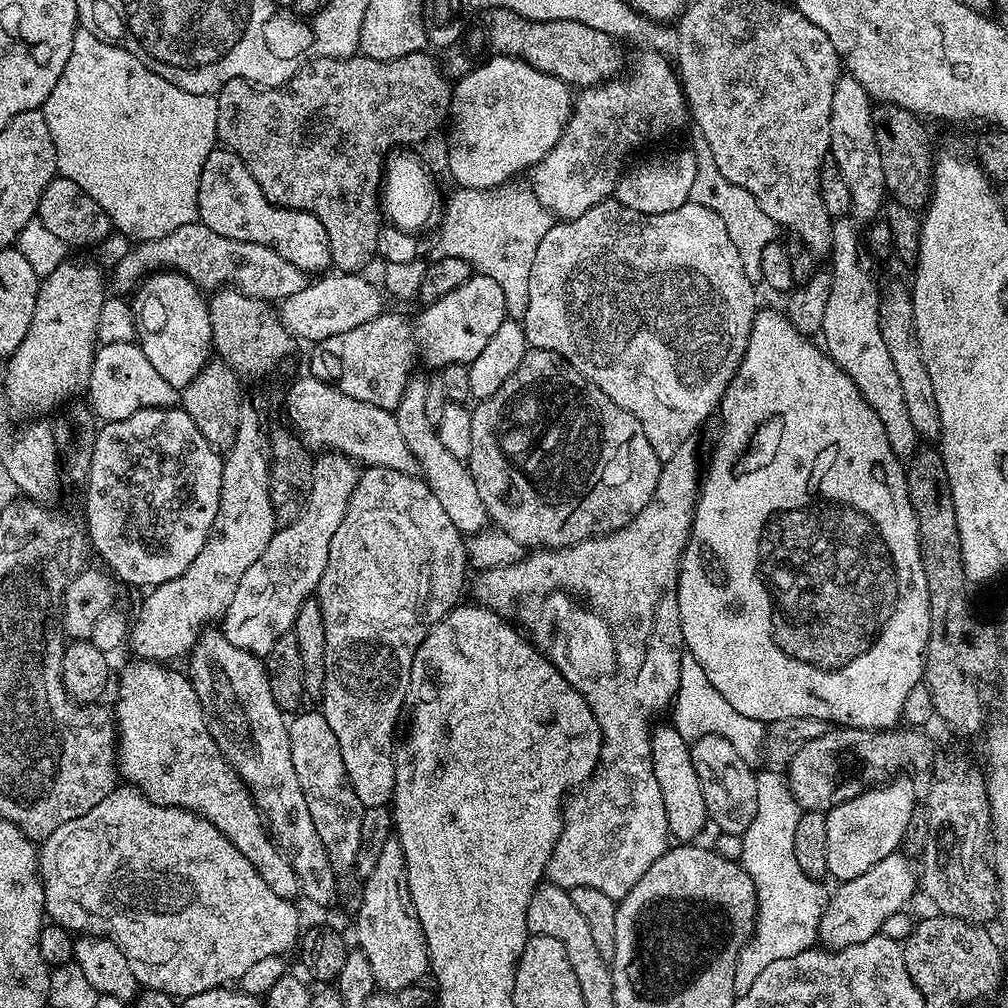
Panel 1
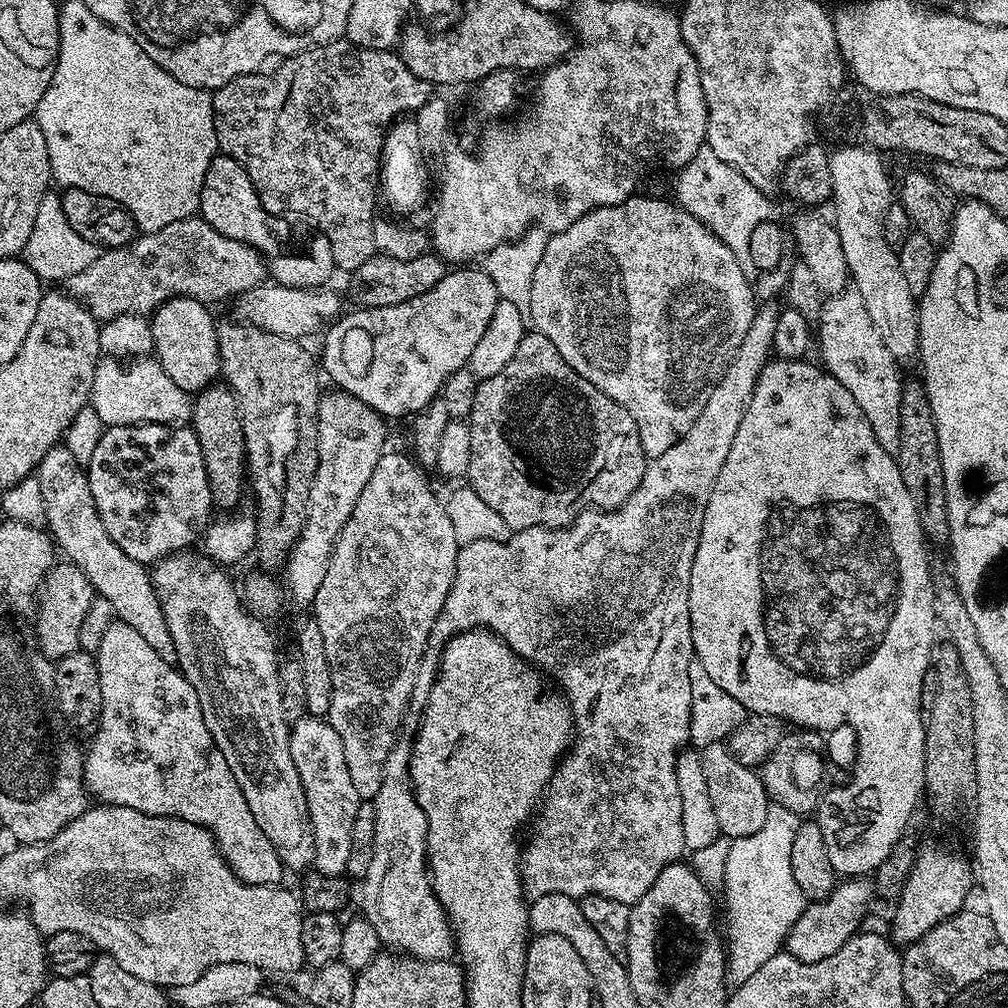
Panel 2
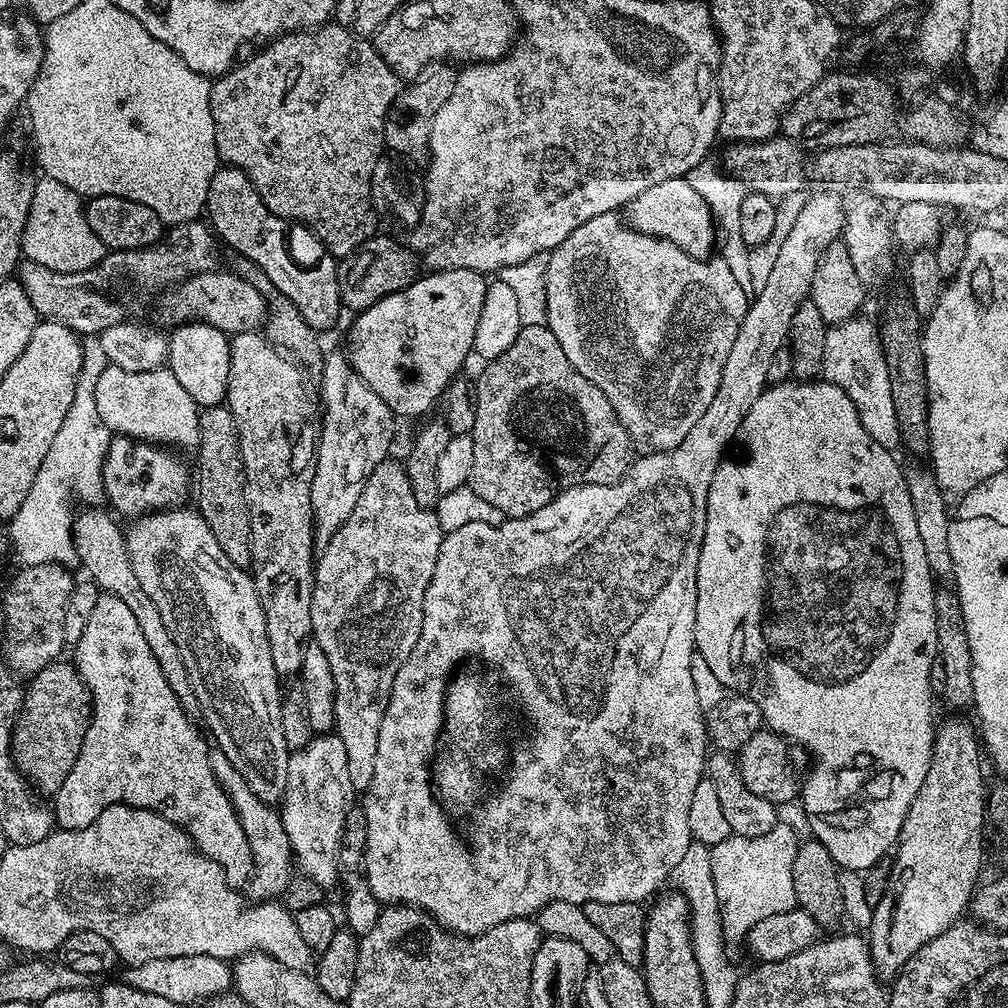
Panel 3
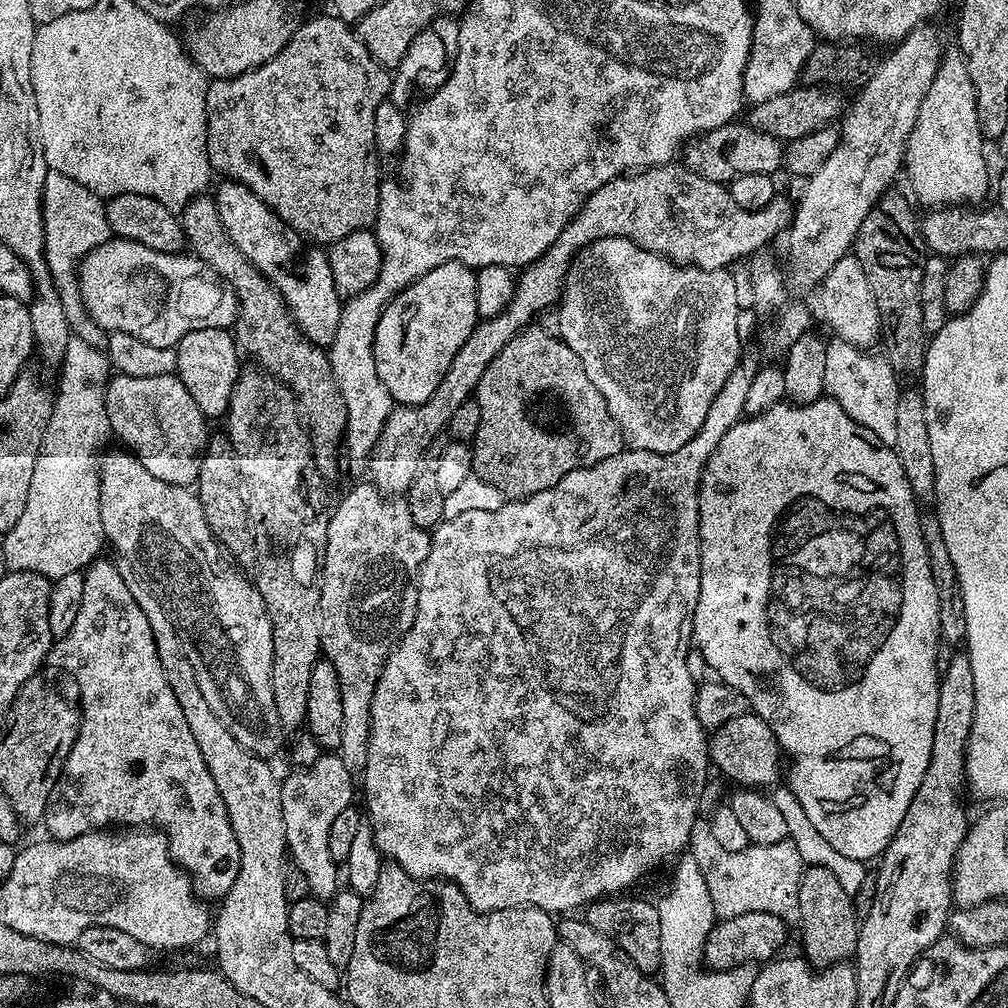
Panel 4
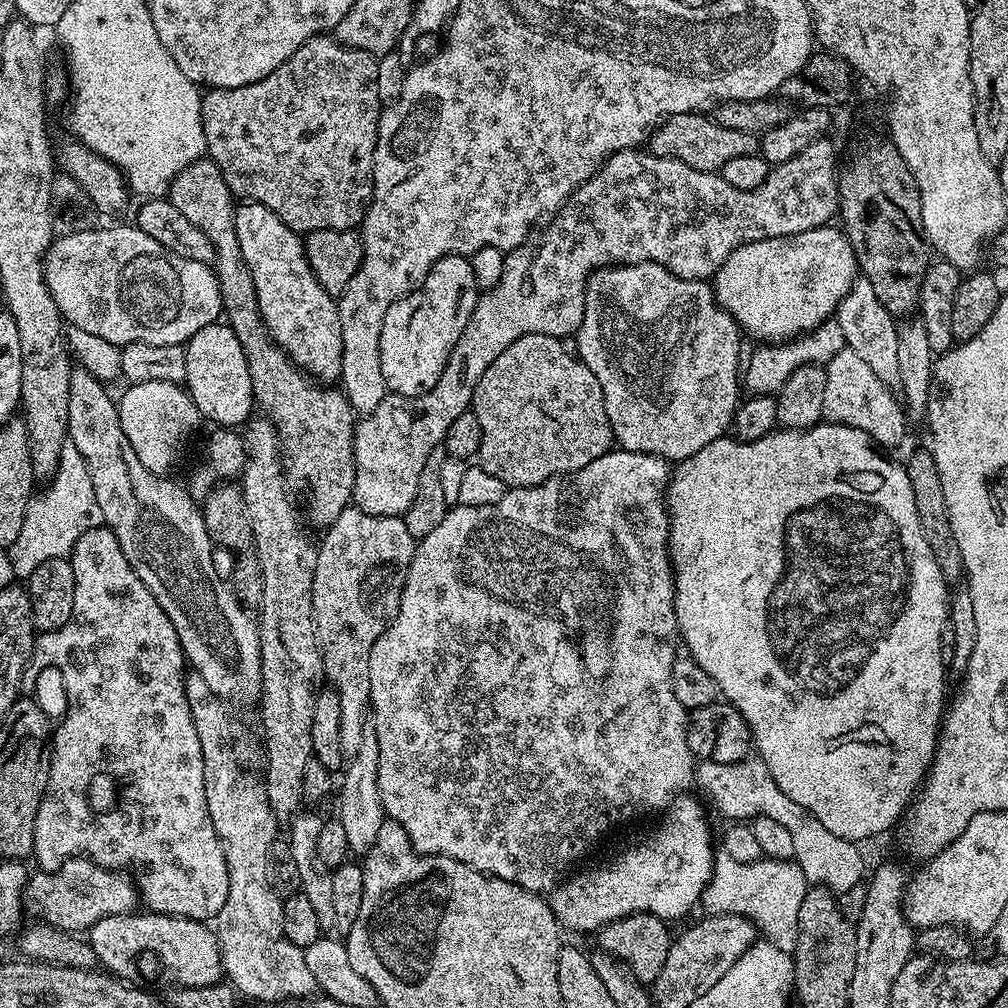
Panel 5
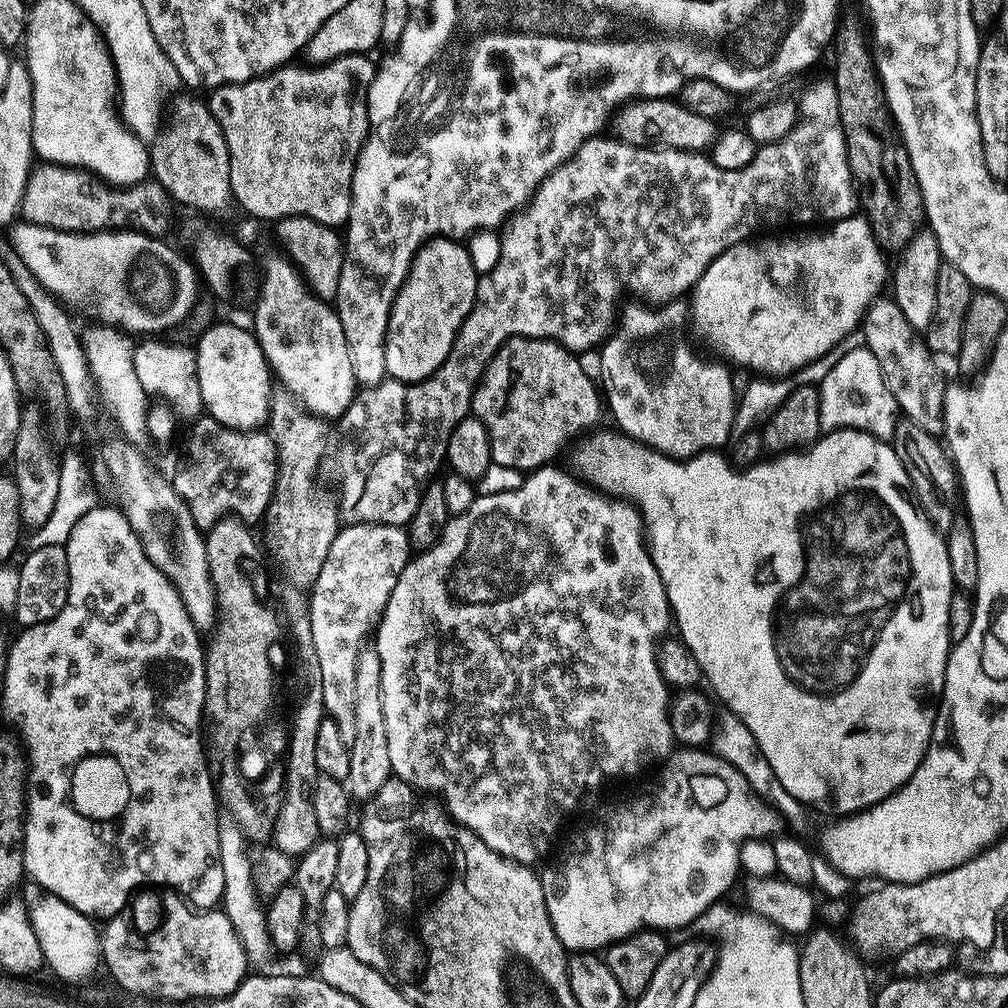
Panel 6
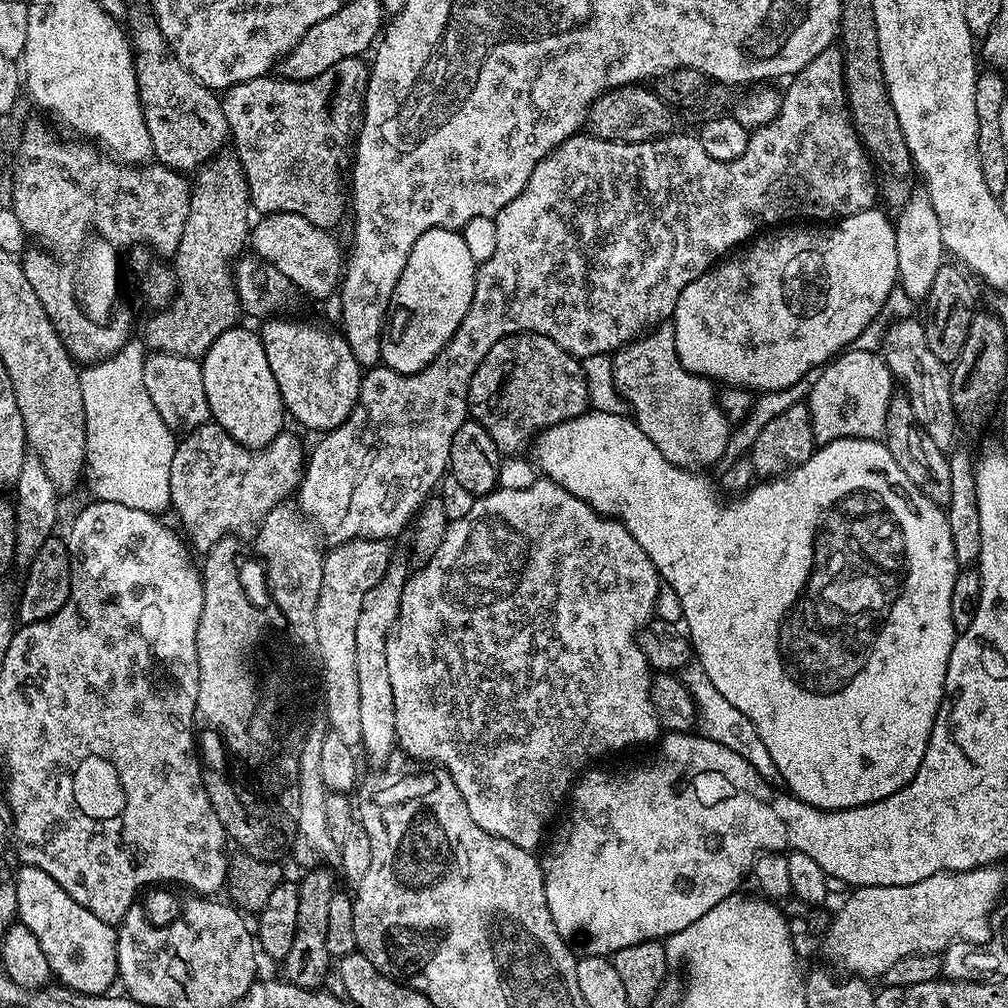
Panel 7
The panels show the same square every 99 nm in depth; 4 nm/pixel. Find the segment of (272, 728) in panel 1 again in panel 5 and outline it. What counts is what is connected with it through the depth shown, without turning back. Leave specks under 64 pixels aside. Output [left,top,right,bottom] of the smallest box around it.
[68,366,262,705]

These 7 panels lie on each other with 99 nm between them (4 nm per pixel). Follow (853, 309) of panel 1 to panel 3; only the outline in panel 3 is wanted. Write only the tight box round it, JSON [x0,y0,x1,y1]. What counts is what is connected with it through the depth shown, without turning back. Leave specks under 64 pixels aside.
[822,319,901,450]

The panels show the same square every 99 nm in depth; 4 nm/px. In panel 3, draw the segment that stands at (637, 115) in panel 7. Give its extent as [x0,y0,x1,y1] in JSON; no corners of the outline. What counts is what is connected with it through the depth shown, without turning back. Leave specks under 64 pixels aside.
[722,134,806,201]

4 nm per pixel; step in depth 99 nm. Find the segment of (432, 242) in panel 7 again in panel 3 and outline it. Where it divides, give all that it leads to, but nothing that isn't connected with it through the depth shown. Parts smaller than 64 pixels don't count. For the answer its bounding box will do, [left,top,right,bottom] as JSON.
[346,268,489,418]

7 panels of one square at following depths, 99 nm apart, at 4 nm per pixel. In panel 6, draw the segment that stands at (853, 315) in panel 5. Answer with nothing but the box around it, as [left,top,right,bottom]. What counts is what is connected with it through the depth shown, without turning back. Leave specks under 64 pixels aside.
[862,298,945,434]

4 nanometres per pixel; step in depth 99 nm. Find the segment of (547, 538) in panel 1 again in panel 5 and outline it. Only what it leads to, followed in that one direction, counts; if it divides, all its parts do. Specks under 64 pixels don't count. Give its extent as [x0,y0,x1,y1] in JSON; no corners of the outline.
[470,334,614,489]

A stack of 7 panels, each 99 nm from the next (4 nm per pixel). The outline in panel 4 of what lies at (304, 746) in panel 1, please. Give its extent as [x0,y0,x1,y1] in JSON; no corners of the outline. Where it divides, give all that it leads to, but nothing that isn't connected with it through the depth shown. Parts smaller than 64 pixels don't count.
[280,754,354,901]

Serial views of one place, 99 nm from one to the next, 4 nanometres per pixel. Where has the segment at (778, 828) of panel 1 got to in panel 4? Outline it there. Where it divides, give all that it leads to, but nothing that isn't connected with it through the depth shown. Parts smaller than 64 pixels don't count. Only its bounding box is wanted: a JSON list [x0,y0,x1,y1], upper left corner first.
[687,818,802,922]

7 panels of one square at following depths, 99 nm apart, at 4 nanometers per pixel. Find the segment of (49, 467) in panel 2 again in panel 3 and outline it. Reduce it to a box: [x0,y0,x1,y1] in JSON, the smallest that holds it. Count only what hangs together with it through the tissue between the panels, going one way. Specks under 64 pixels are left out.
[72,506,200,713]

